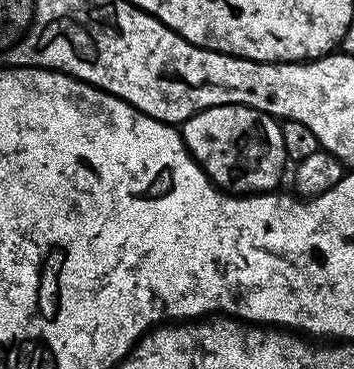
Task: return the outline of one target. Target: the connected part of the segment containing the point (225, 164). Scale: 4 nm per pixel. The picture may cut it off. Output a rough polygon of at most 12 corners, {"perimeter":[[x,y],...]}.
{"perimeter":[[224,104],[180,129],[219,190],[279,189],[279,119]]}

